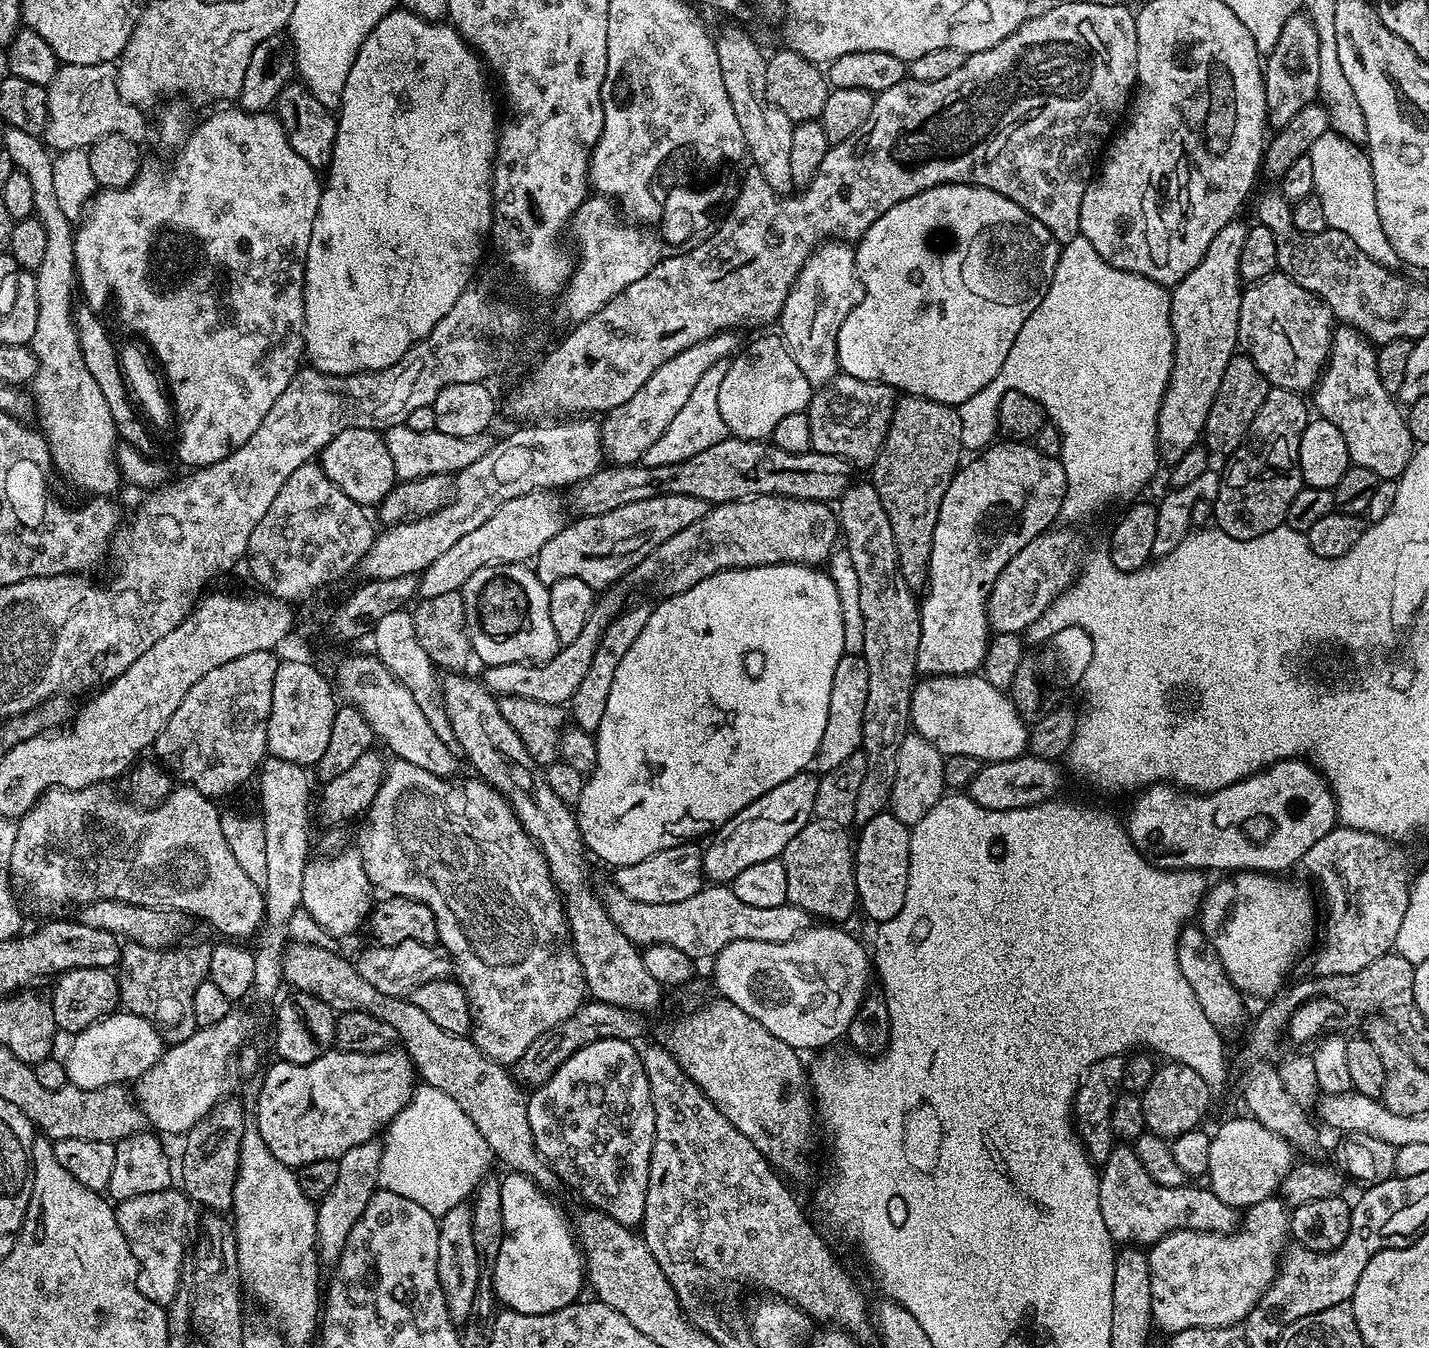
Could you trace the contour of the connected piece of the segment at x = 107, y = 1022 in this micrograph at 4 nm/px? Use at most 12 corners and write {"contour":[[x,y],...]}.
{"contour":[[117,1010],[75,1033],[73,1088],[135,1082],[157,1064],[160,1028]]}

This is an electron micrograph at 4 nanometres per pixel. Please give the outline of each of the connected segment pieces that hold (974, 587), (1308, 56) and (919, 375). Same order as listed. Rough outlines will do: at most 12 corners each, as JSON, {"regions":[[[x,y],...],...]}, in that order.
{"regions":[[[1028,442],[957,468],[919,601],[917,669],[983,665],[998,574],[1058,520]],[[1306,14],[1263,61],[1267,127],[1317,99],[1318,34]],[[975,184],[855,245],[840,372],[962,405],[1061,245]]]}

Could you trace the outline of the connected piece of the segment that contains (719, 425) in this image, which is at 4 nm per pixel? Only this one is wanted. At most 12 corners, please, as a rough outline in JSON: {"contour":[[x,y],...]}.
{"contour":[[716,360],[646,466],[686,462],[722,442],[729,430],[718,410],[728,360]]}

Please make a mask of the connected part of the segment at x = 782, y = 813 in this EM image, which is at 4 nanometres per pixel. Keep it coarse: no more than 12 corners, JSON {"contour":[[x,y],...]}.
{"contour":[[799,772],[738,810],[703,849],[730,882],[783,857],[814,818],[820,776]]}

